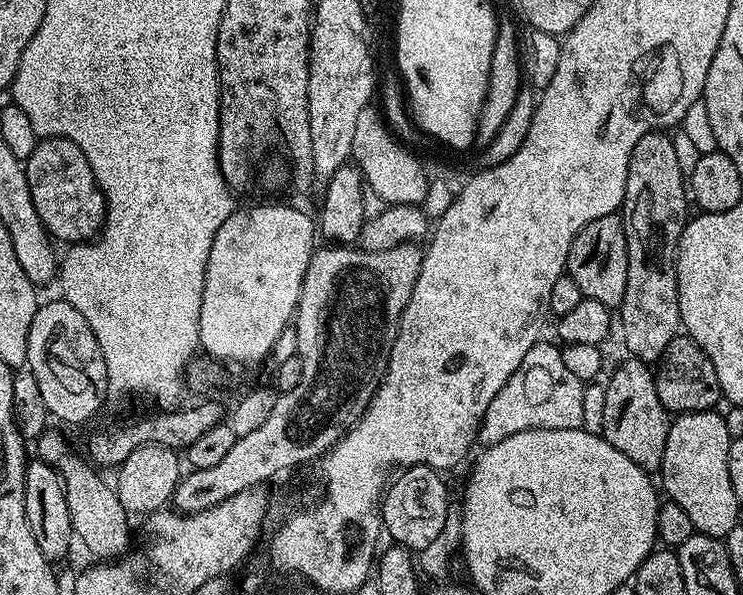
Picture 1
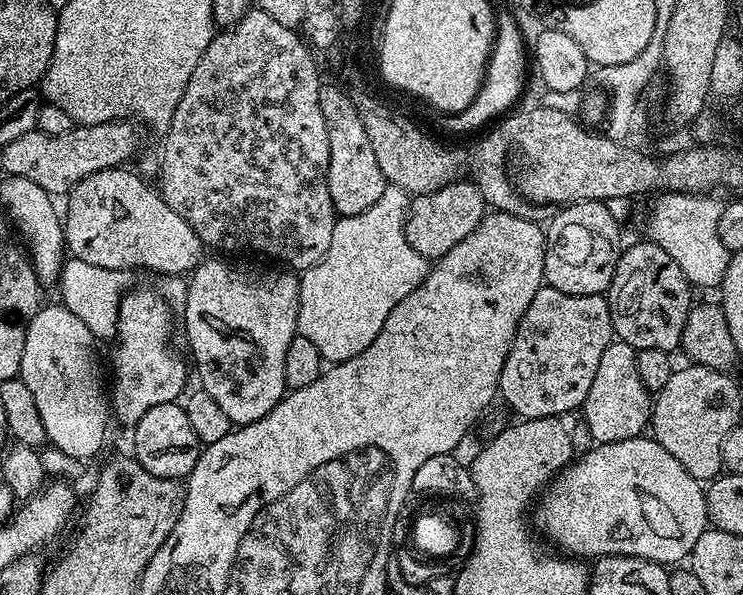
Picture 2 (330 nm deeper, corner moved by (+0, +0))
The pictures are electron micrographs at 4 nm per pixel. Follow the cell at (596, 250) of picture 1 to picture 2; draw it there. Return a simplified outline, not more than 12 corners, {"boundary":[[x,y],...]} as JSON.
{"boundary":[[627,245],[606,293],[612,331],[675,353],[694,303],[678,262]]}

